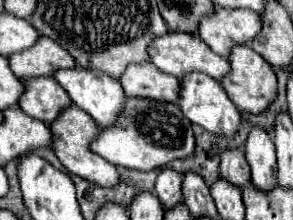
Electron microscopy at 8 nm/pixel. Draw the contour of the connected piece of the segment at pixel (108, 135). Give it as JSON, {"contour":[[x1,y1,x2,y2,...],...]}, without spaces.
{"contour":[[128,98,116,124,112,128,100,128,98,136,90,142,90,150,116,166,148,172,164,168,176,158,190,156,194,152,194,132,178,104]]}

